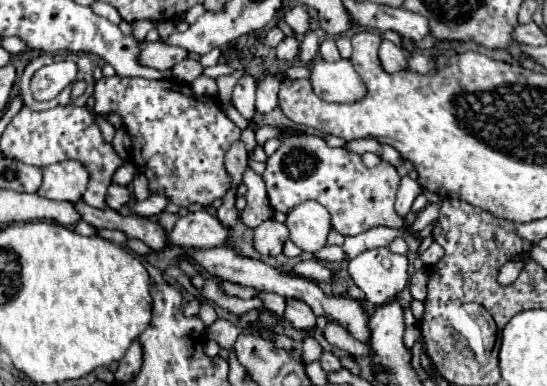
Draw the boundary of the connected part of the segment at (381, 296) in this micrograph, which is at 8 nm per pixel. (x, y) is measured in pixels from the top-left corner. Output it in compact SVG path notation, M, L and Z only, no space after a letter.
M379 247L349 260L347 268L353 282L373 304L385 304L407 286L407 258Z

